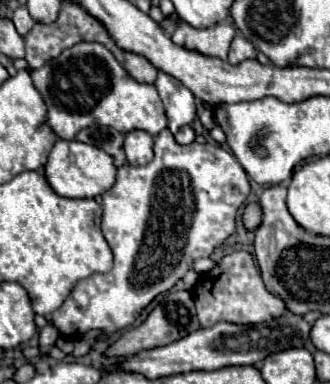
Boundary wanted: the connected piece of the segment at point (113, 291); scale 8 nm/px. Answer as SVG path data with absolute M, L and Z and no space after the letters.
M159 71L155 87L165 105L169 125L155 137L155 159L143 167L119 167L115 185L103 193L101 231L113 251L113 269L107 273L95 273L87 279L81 279L73 287L71 295L63 301L63 305L51 315L53 323L59 327L63 337L77 339L89 329L103 329L105 335L111 335L119 329L129 327L159 293L169 291L187 273L187 255L191 259L209 257L211 251L235 231L237 209L243 207L251 191L245 169L229 151L213 143L179 145L173 139L173 133L179 127L187 125L189 119L195 119L197 107L193 93L187 87L183 87L175 77L163 71Z

